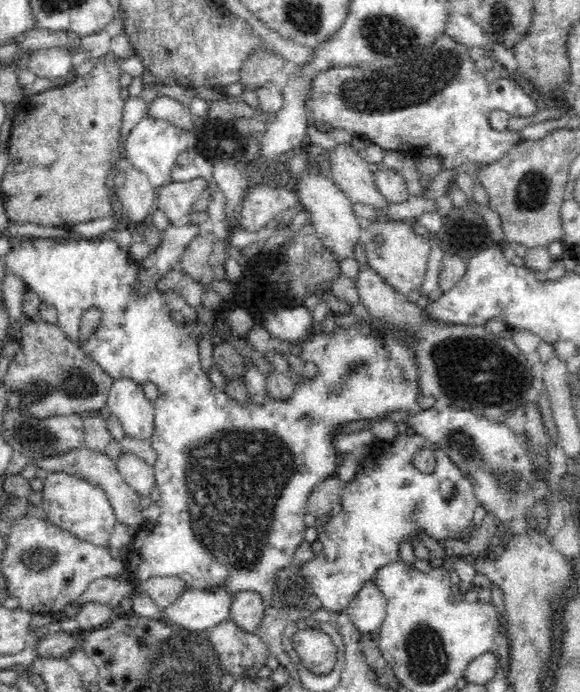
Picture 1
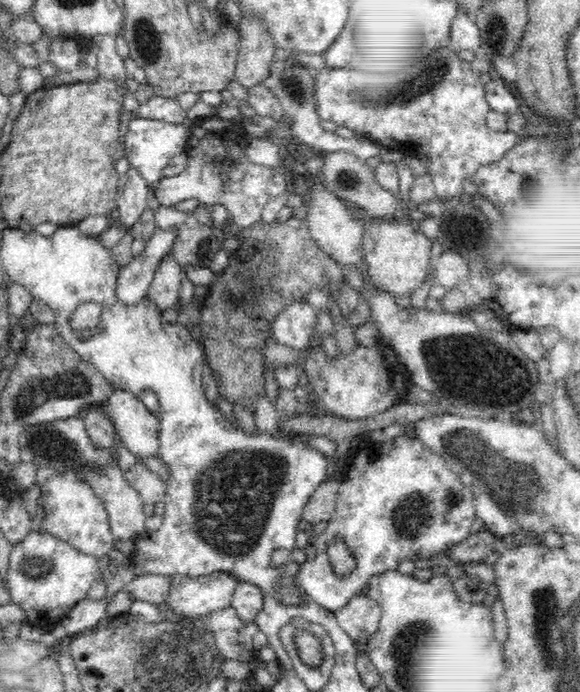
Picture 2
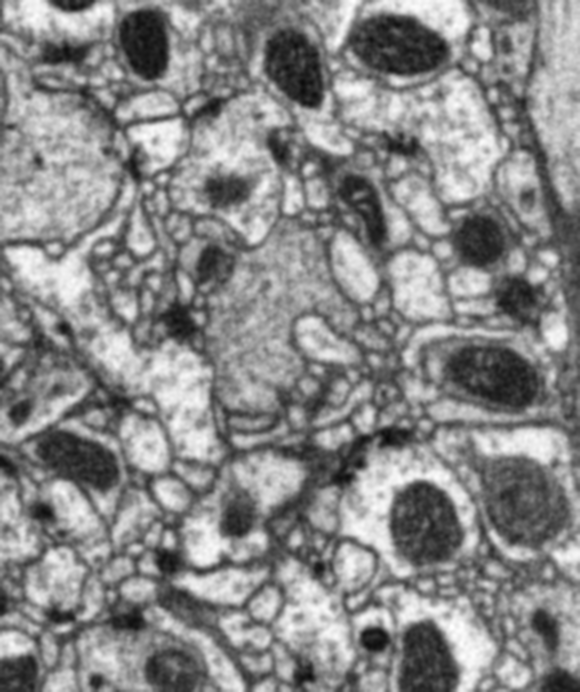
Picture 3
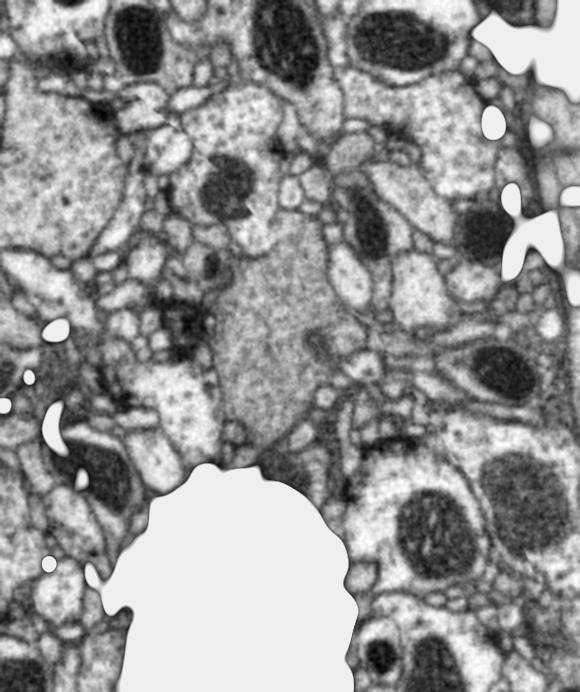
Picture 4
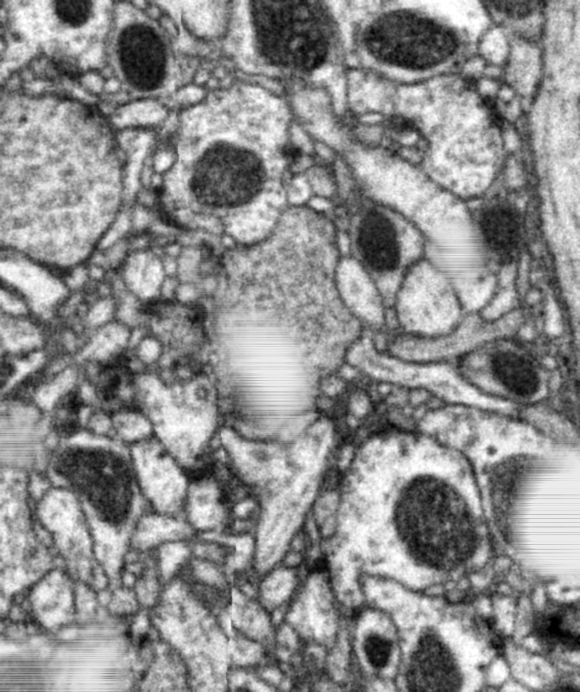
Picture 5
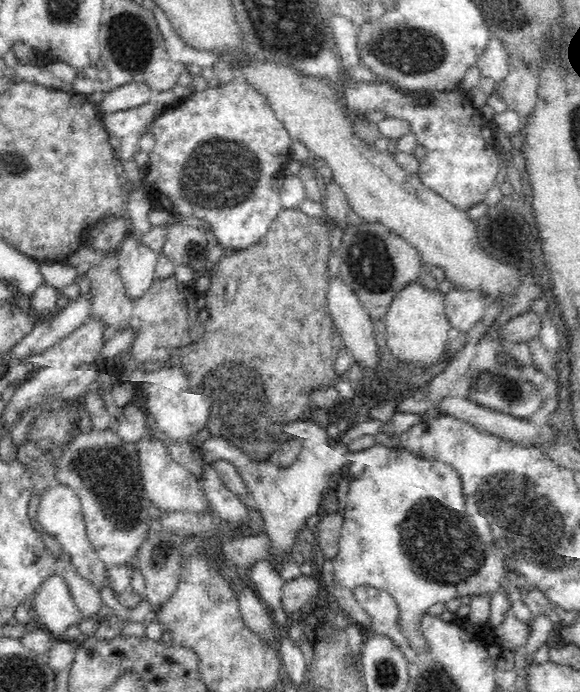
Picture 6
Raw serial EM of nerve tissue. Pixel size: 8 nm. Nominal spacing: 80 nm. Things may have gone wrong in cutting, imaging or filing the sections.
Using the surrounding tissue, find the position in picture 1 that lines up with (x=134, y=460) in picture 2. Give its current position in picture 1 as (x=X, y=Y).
(x=133, y=454)

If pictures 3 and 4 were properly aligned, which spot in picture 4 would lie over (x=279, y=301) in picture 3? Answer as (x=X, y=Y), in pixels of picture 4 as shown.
(x=284, y=307)

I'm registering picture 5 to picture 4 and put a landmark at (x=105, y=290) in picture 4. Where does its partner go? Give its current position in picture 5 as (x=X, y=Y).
(x=101, y=293)

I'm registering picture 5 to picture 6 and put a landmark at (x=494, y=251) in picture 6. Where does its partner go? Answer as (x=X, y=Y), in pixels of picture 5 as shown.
(x=497, y=244)

